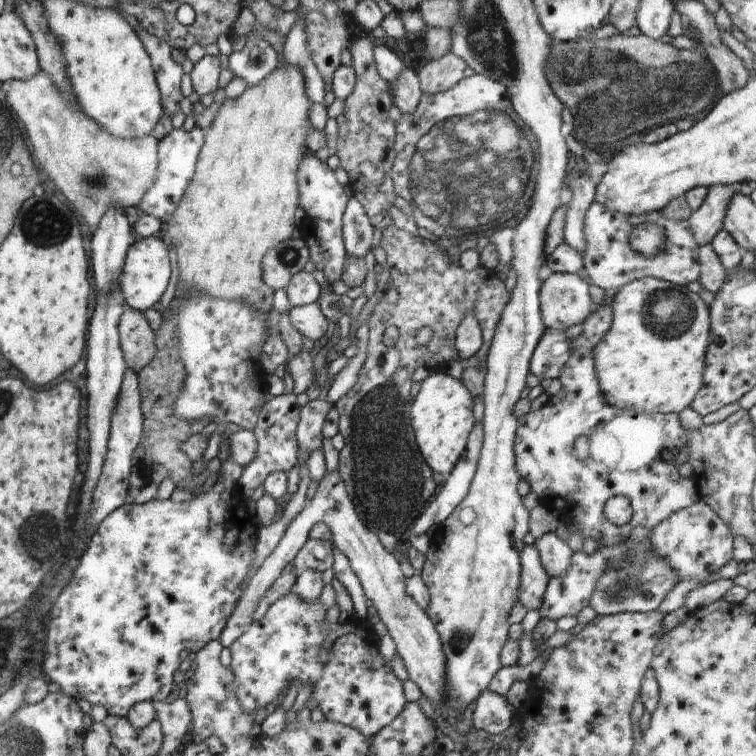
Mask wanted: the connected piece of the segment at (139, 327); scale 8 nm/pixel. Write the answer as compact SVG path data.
M125 307L119 321L119 339L127 369L137 374L155 359L155 332L148 325L142 311Z

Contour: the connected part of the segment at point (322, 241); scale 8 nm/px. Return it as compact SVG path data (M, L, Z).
M307 152L300 160L296 174L298 174L298 192L300 192L298 205L304 210L305 217L310 218L310 222L314 224L314 237L306 238L306 246L311 251L311 261L314 262L317 270L324 272L326 280L334 284L342 279L344 262L346 262L342 218L349 198L344 192L344 186L336 180L335 172L312 153Z

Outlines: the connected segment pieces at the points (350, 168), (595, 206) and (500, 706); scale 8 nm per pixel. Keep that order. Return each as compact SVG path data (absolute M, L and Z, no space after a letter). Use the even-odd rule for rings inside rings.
M371 37L356 38L348 48L352 54L350 67L356 74L356 84L354 92L345 101L344 111L336 118L338 142L334 155L340 160L340 167L348 173L350 188L358 202L364 206L370 223L374 228L383 229L382 221L397 198L391 176L396 156L396 130L389 116L389 110L393 106L392 88L378 75L374 63L375 45Z
M594 202L585 215L583 269L586 270L592 285L602 288L618 290L640 278L656 278L672 285L686 286L700 278L699 245L690 230L688 220L668 220L660 210L648 214L624 214L604 208L602 204ZM652 222L664 230L664 248L654 256L642 256L630 248L630 234L632 226Z
M485 691L476 700L474 729L484 730L490 736L506 731L513 724L514 711L500 694Z

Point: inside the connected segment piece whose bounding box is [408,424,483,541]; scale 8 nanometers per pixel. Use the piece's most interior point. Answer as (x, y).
(455, 489)

